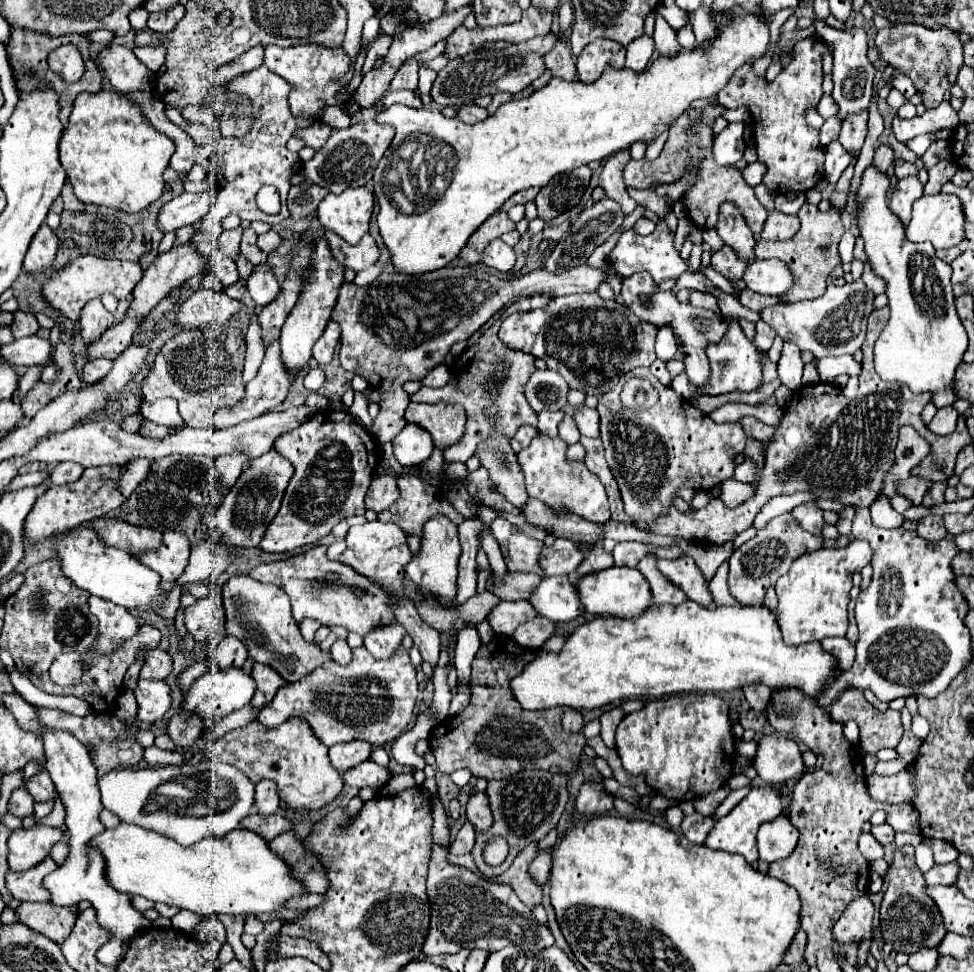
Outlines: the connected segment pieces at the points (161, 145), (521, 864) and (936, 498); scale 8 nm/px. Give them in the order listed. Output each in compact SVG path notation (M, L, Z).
M80 94L60 142L60 162L84 204L106 206L122 212L142 212L164 192L164 170L176 150L174 142L154 130L126 94Z
M532 842L530 846L526 846L518 856L516 856L516 860L512 862L512 866L504 872L504 874L500 874L500 876L496 876L494 880L496 882L506 882L506 884L510 884L512 888L514 888L514 892L518 894L518 898L528 906L528 908L532 908L532 906L536 906L536 904L540 904L542 902L542 886L532 878L532 874L530 874L530 864L532 864L532 860L538 856L538 844L536 842Z
M936 482L936 484L932 486L932 490L924 496L922 506L932 508L932 506L940 506L940 504L944 504L944 490L946 490L946 482Z

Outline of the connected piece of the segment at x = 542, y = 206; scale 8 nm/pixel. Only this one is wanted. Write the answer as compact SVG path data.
M580 166L566 174L558 174L558 178L552 178L536 196L538 216L544 222L550 222L552 218L574 208L590 184L590 174L592 172L588 166Z

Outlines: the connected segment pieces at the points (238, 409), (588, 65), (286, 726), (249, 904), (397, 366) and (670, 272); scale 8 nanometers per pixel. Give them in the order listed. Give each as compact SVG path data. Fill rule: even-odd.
M270 346L270 350L266 350L266 358L264 358L264 362L262 362L256 378L246 384L246 392L244 392L242 400L236 402L234 406L224 406L224 408L218 408L214 412L216 414L214 428L216 430L230 428L230 426L234 426L238 422L256 418L258 414L264 414L266 410L274 410L286 398L288 388L290 388L290 380L288 380L288 374L286 374L284 364L282 364L282 358L280 358L280 346Z
M602 38L594 40L578 56L576 62L578 78L582 82L594 82L596 78L600 78L608 62L612 62L614 66L624 66L624 60L626 60L626 48L620 42L602 40Z
M290 718L276 728L268 728L258 720L252 720L248 726L232 730L212 742L206 748L208 760L228 762L240 768L252 784L260 780L274 780L278 786L280 800L290 808L318 810L324 804L330 804L342 790L342 776L330 766L328 748L318 742L312 726L304 718Z
M120 824L116 828L108 828L94 842L106 858L106 878L110 884L128 896L144 896L154 902L164 902L176 906L180 910L190 910L200 916L216 916L216 914L270 914L286 908L286 902L296 896L306 896L308 888L302 880L296 878L294 868L282 860L270 844L260 838L252 830L236 828L220 838L204 838L192 846L182 846L168 836L162 836L154 830L146 830L136 824Z
M588 264L562 274L538 268L514 280L492 276L478 268L446 266L420 276L382 272L382 276L370 286L344 282L332 310L332 320L338 322L342 330L340 364L342 368L364 376L372 388L386 390L380 400L379 414L370 429L371 435L379 443L392 441L406 426L404 412L410 404L402 384L406 380L420 380L426 370L442 364L454 342L468 340L512 298L534 294L556 298L576 292L594 292L600 282L604 282L604 272L590 268Z
M658 222L656 230L648 236L640 236L634 230L626 230L620 240L616 242L616 246L610 252L610 264L616 266L618 274L622 276L622 272L650 272L652 278L656 283L661 280L680 278L684 272L698 272L700 270L700 254L702 254L702 244L696 244L692 248L690 258L682 258L680 252L674 248L674 232L664 224Z

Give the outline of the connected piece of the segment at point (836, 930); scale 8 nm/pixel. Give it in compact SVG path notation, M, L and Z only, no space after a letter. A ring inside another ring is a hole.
M868 896L856 898L850 902L850 906L842 912L838 922L832 928L834 940L840 946L846 946L850 942L862 942L872 938L872 918L874 918L874 906Z

